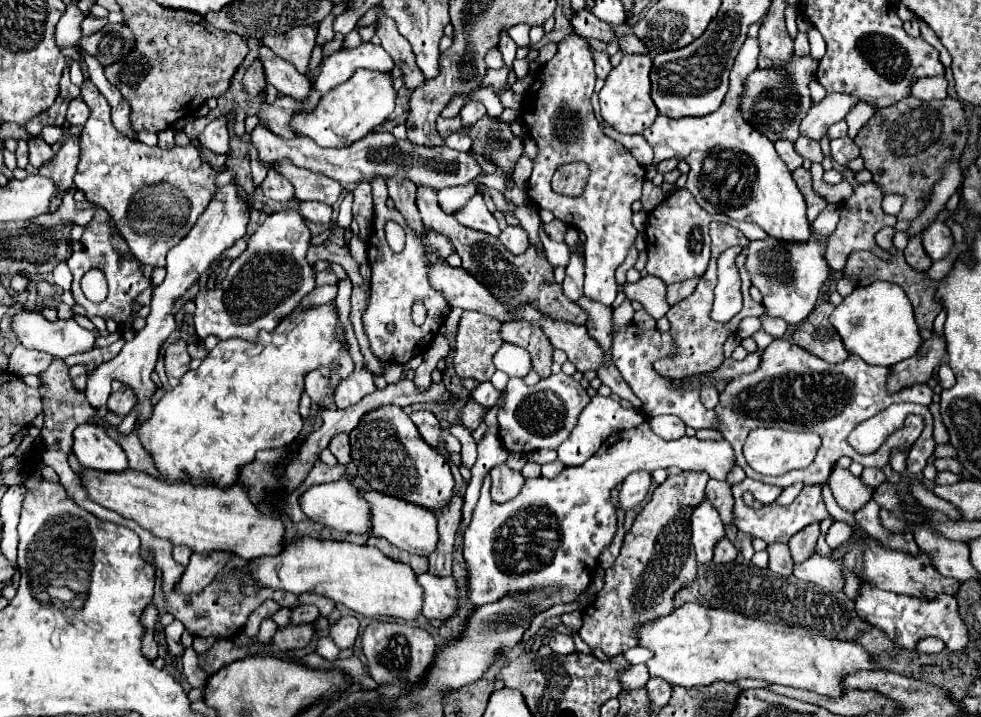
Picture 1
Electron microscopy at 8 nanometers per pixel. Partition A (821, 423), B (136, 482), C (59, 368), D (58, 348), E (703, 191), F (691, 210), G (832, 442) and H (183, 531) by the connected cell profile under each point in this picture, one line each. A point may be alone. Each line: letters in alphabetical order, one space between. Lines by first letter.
A G
B H
C
D
E
F

